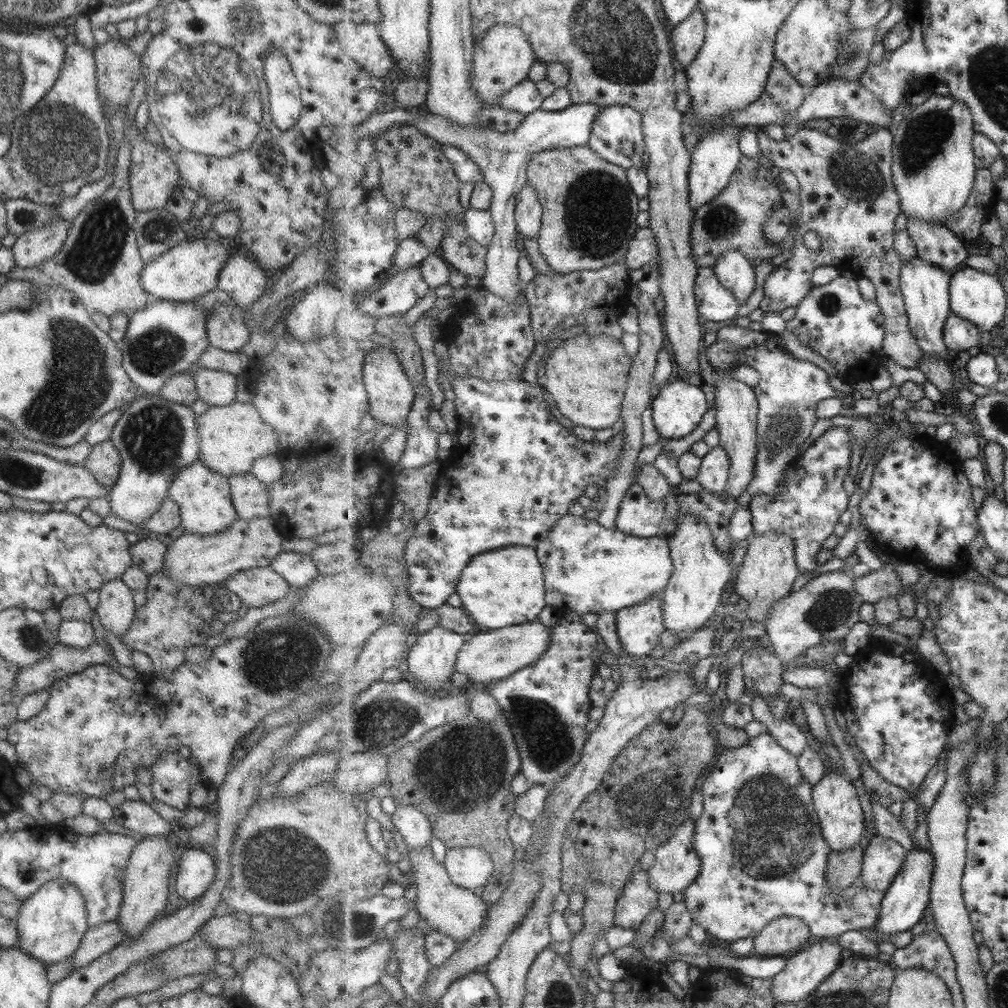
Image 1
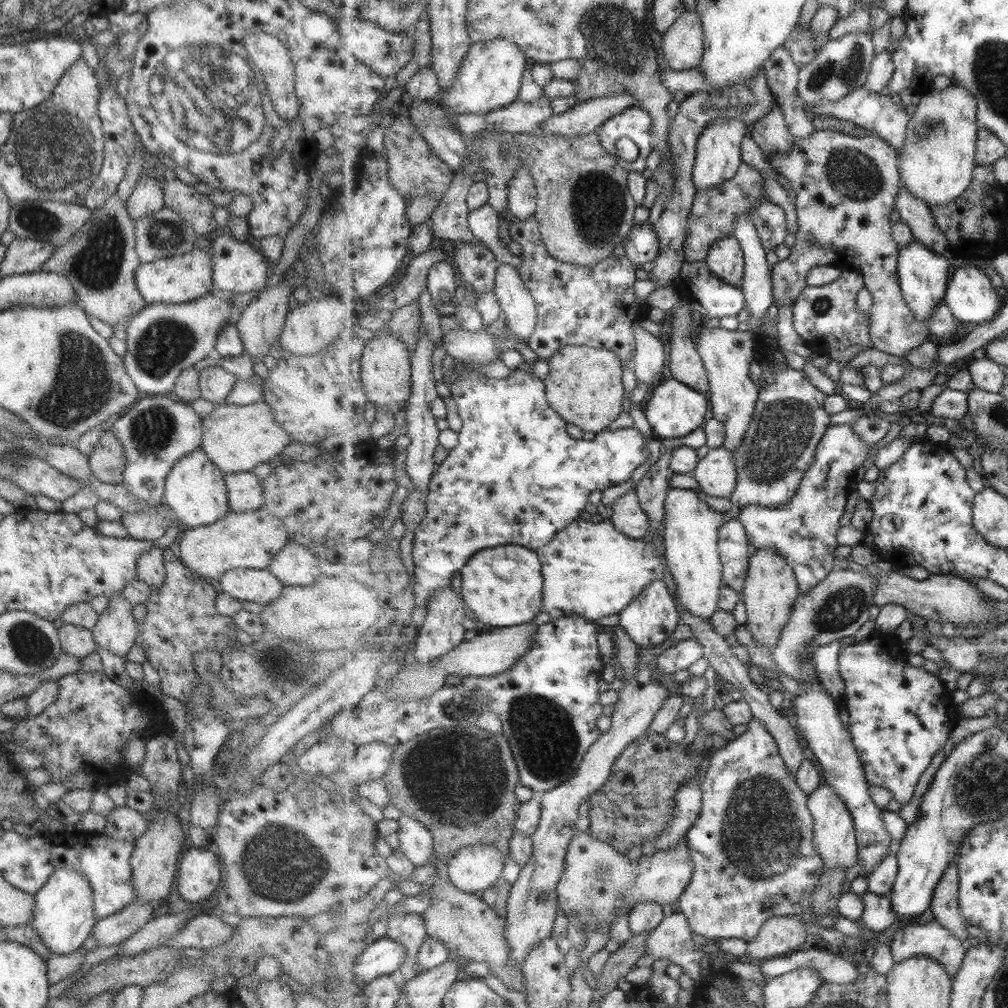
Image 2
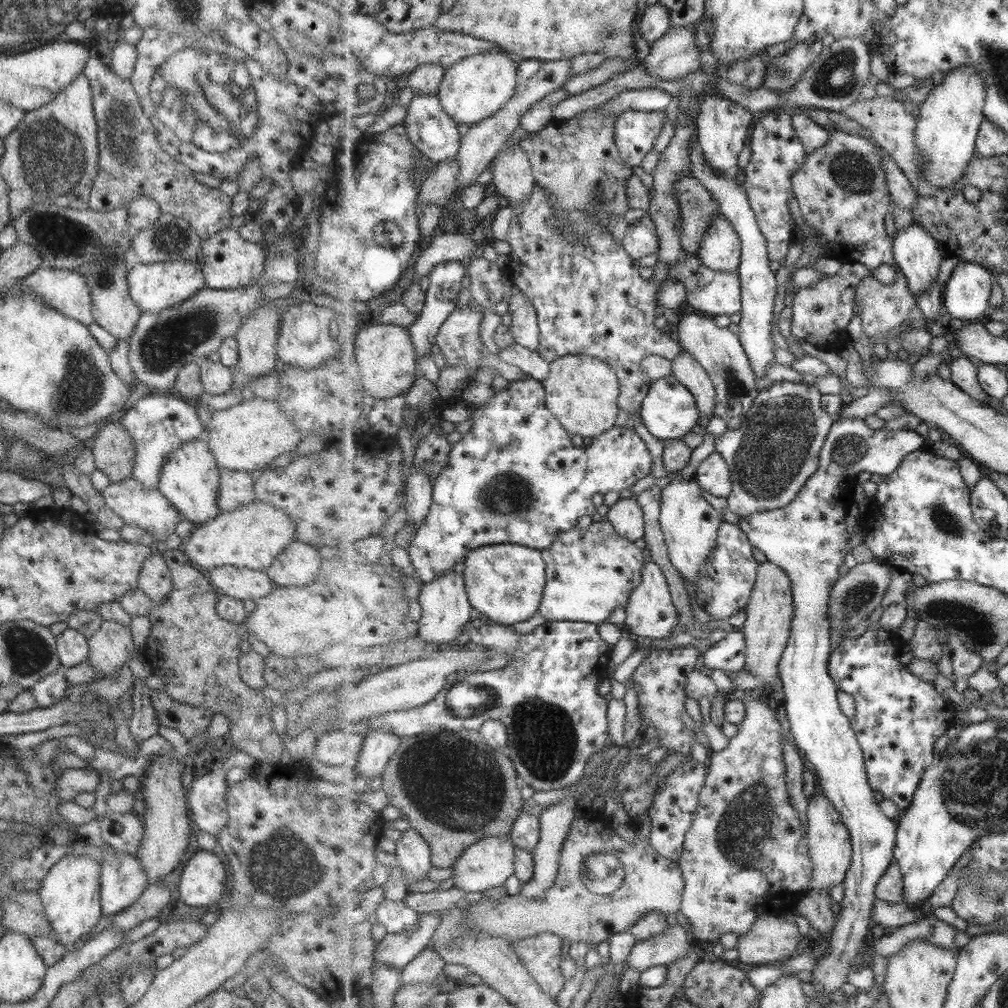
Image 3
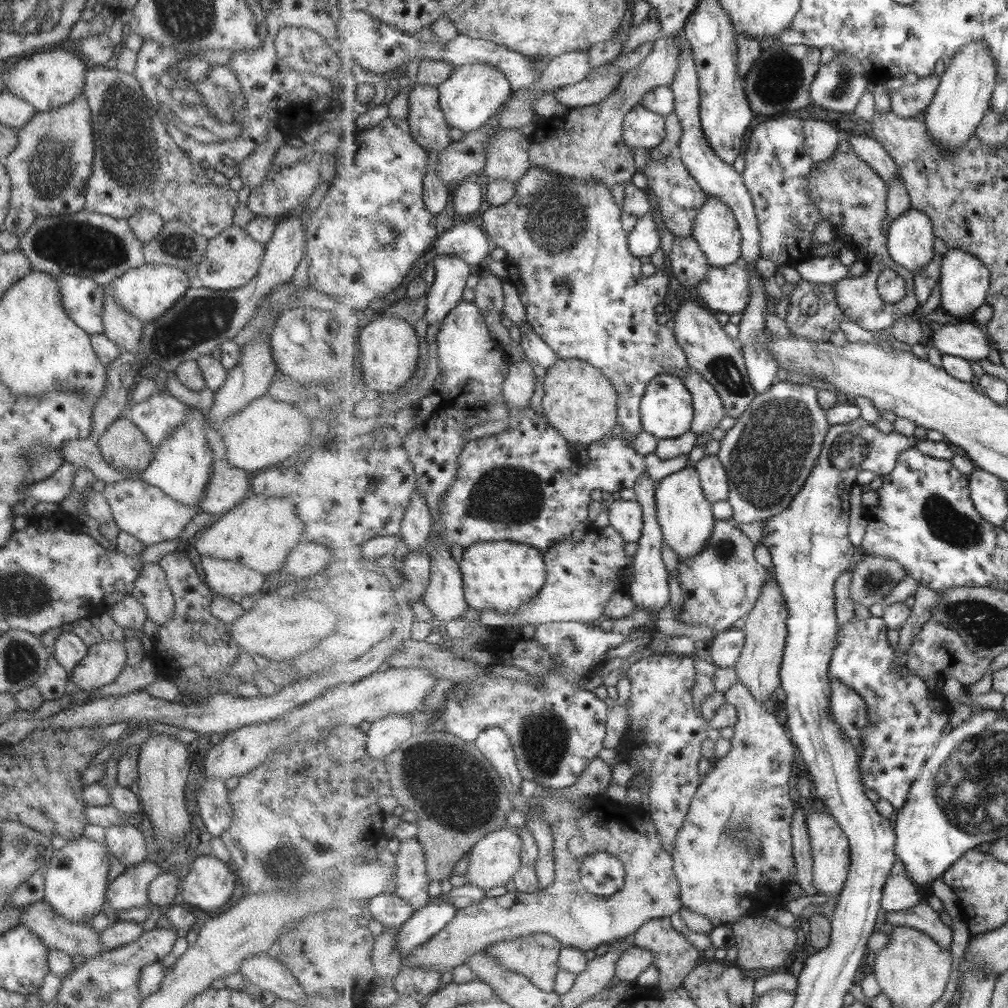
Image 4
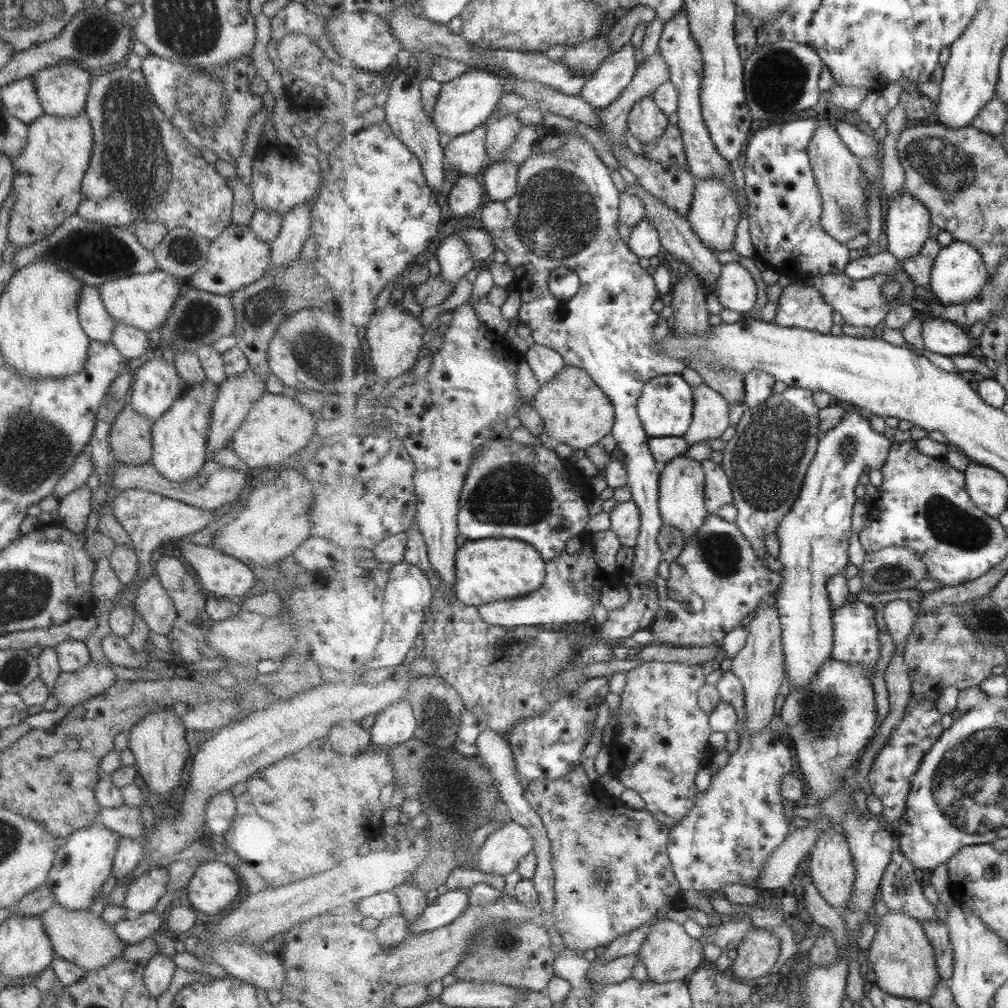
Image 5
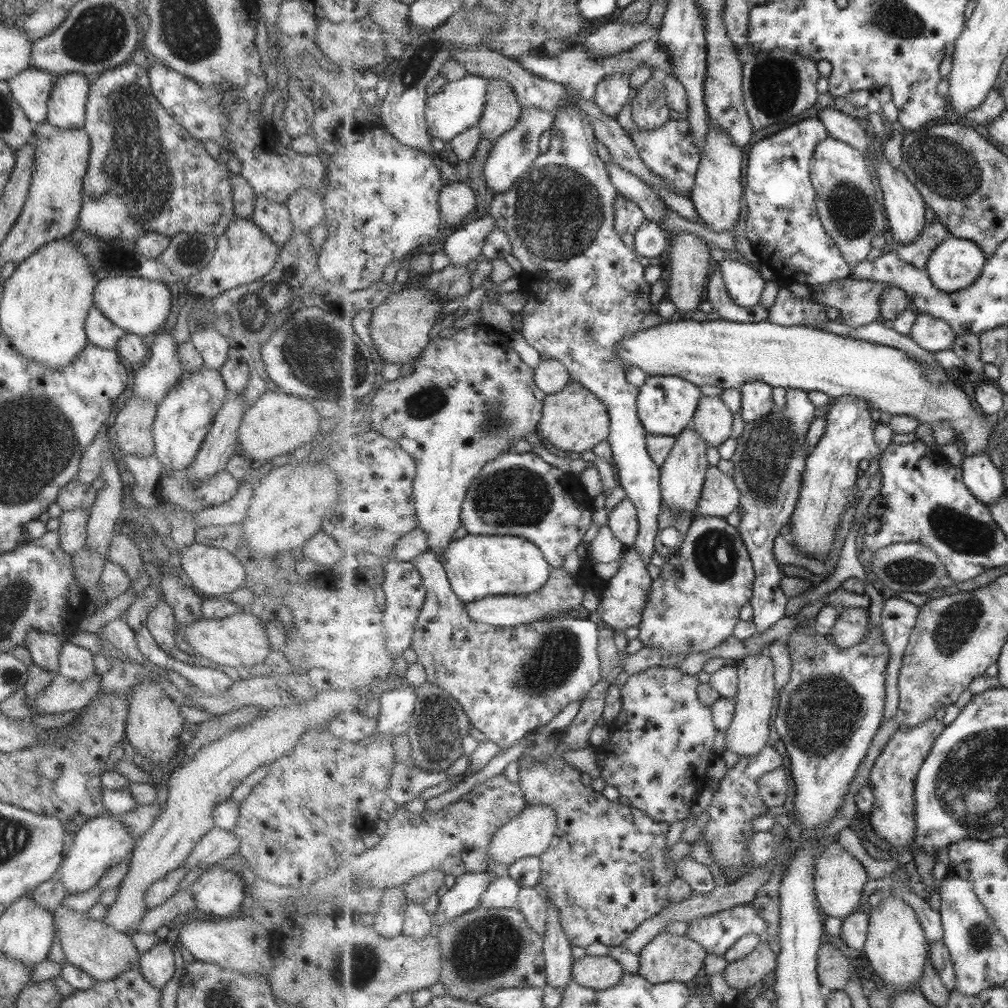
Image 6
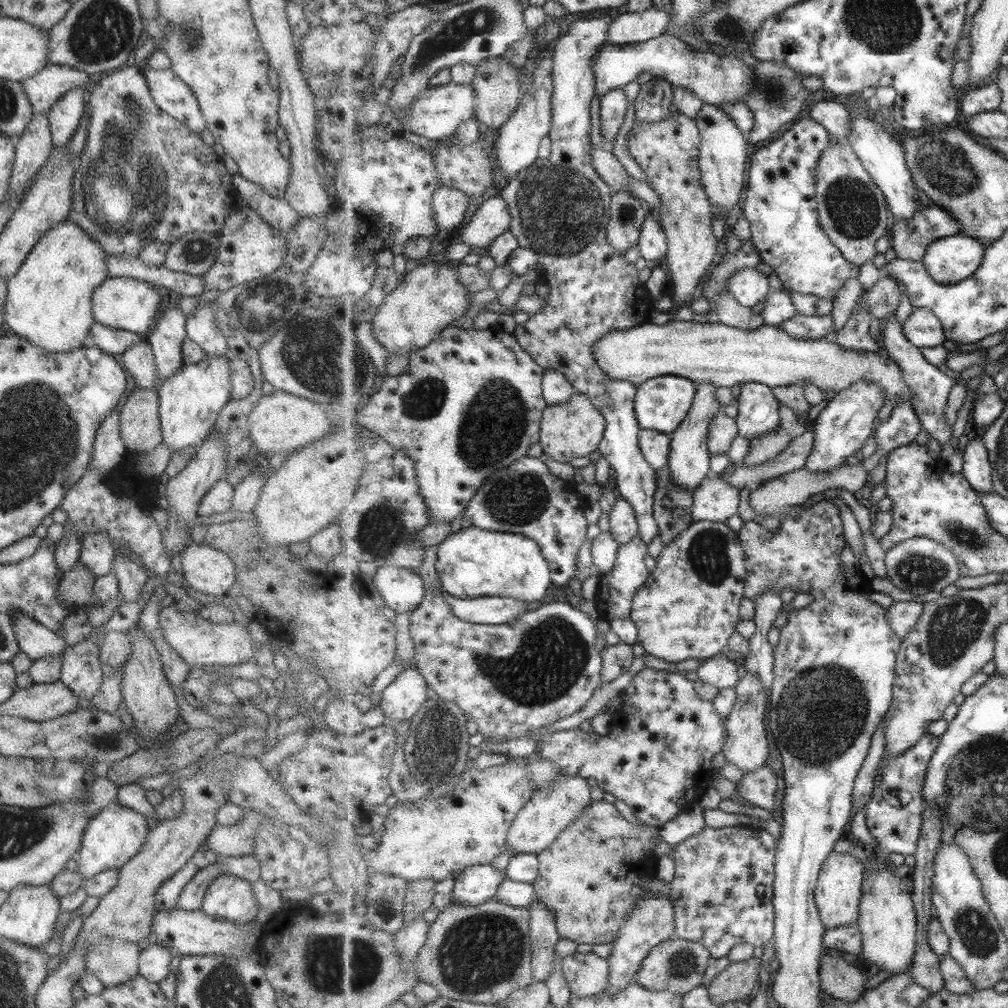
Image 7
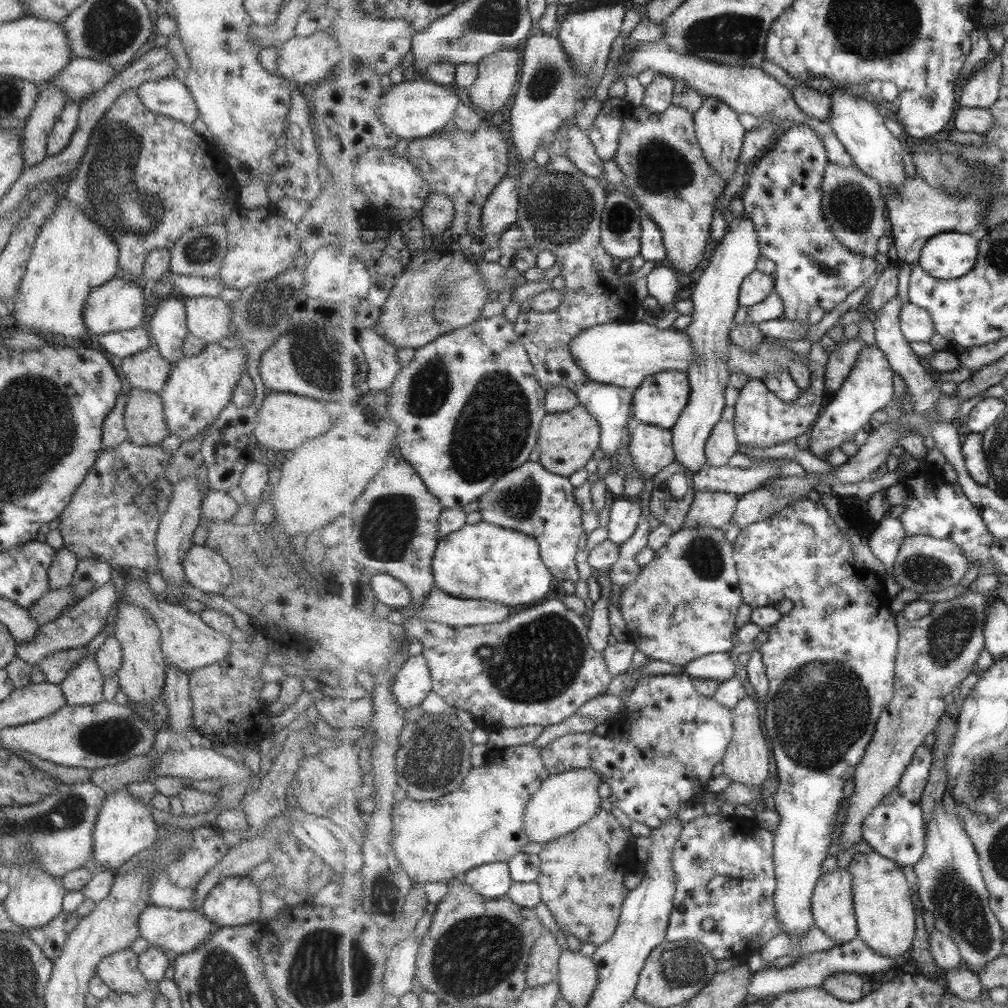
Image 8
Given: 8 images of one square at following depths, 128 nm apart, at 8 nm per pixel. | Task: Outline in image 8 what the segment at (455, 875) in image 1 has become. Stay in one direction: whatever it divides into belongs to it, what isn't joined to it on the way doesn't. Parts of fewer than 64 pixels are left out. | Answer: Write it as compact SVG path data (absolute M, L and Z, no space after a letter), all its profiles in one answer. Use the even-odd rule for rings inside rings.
M575 769L550 775L527 806L524 829L531 840L546 845L549 841L577 831L593 820L601 811L601 794L599 794L601 782L604 782L604 778L593 769Z

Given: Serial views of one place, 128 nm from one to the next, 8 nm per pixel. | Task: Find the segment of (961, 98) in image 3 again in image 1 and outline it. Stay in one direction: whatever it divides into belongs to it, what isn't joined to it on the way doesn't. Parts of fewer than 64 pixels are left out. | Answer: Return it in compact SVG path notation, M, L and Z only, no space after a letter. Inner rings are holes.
M931 93L929 100L921 104L905 117L894 134L894 180L897 193L902 198L902 212L909 217L920 218L928 223L944 225L949 216L955 214L966 204L976 187L978 174L977 154L974 149L974 118L971 108L950 96Z

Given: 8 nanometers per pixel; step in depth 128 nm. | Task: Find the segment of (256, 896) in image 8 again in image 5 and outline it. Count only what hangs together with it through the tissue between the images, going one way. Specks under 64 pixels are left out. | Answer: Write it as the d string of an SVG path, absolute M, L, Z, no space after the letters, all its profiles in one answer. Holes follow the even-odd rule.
M203 860L186 884L182 901L202 917L217 914L239 894L235 870L221 861Z

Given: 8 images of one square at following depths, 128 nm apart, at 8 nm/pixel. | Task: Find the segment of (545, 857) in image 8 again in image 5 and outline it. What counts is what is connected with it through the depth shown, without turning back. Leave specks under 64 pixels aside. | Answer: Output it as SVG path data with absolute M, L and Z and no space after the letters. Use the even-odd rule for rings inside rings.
M583 764L579 765L575 770L569 774L562 776L558 779L546 778L530 781L530 784L524 790L524 797L529 801L533 810L541 816L544 825L547 827L547 832L551 841L551 864L555 873L555 890L556 890L556 903L554 908L554 915L556 918L557 926L563 938L567 941L568 948L577 951L584 951L599 946L607 947L612 942L615 942L619 937L633 932L640 926L646 925L651 922L656 916L665 914L669 910L673 910L682 906L682 890L680 882L676 877L674 865L668 853L668 844L670 841L670 832L672 827L664 825L659 819L651 815L650 811L645 808L642 810L631 810L627 808L621 799L611 797L605 793L605 790L596 781L592 781L587 774ZM600 870L606 870L608 880L606 883L598 883L597 874Z

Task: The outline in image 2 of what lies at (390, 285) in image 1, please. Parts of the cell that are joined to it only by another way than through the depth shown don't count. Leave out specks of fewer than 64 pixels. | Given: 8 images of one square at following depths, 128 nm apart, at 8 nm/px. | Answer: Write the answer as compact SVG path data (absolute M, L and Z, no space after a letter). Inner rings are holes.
M434 248L412 259L401 281L381 299L373 301L375 309L397 310L417 301L428 290L428 276L438 262L447 260L445 248Z

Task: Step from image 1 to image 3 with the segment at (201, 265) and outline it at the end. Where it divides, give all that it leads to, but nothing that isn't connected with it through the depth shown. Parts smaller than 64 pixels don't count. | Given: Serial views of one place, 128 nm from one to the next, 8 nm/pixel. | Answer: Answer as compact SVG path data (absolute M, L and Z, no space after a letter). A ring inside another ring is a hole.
M173 260L143 264L133 261L127 269L127 290L132 301L139 307L141 313L152 312L157 314L163 309L178 305L186 301L197 290L204 286L203 273L199 267L199 260Z

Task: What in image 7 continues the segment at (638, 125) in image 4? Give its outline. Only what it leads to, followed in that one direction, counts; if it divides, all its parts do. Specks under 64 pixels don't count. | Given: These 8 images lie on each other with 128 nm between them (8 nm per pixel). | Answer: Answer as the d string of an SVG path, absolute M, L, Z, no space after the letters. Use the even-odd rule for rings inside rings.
M653 78L649 83L641 86L635 99L636 120L641 122L661 122L671 113L674 102L675 86L665 80Z

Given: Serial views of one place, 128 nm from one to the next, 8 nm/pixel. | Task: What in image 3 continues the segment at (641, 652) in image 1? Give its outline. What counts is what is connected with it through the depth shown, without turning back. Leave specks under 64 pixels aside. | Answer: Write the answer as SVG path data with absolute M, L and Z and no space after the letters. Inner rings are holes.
M645 548L647 564L643 568L643 584L635 589L631 594L627 604L627 618L624 624L629 628L629 632L639 636L648 636L650 639L665 639L672 634L672 630L679 623L678 607L675 607L666 574L661 570L661 566L653 560L651 549Z

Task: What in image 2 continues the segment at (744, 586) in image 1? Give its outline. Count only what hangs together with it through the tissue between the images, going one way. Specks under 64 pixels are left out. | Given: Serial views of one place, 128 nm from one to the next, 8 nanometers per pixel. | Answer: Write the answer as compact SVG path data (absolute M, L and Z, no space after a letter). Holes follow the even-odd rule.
M773 549L756 550L750 557L749 571L744 595L747 608L745 628L762 650L773 653L782 640L783 630L790 624L800 594L799 582L793 567Z

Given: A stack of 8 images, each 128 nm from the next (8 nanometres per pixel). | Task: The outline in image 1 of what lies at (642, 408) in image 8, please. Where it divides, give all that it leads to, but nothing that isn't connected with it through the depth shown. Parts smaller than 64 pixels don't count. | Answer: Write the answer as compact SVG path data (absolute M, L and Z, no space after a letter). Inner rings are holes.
M672 378L662 385L652 402L652 418L662 438L677 440L689 436L703 416L709 412L709 402L699 386Z

